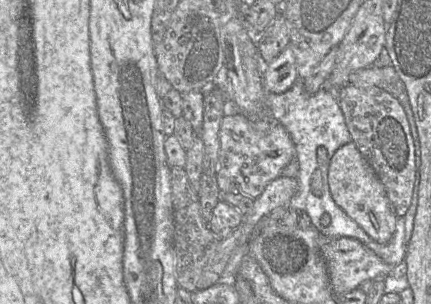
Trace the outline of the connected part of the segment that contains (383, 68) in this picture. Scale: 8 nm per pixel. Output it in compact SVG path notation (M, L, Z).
M391 64L373 65L353 71L348 76L348 84L359 87L378 87L393 96L404 93L404 85Z

